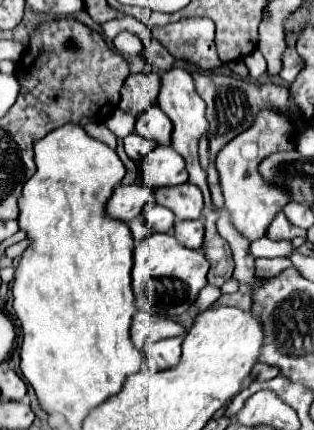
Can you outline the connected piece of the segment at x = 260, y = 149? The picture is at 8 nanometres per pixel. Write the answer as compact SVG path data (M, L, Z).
M262 109L256 115L254 125L248 131L234 137L216 157L216 169L220 173L220 185L222 185L226 209L230 211L236 229L250 241L264 237L276 213L280 213L282 207L292 201L292 197L288 197L284 189L276 189L276 185L264 185L264 179L260 177L258 171L258 165L264 157L286 149L296 149L296 129L292 121L284 113Z

